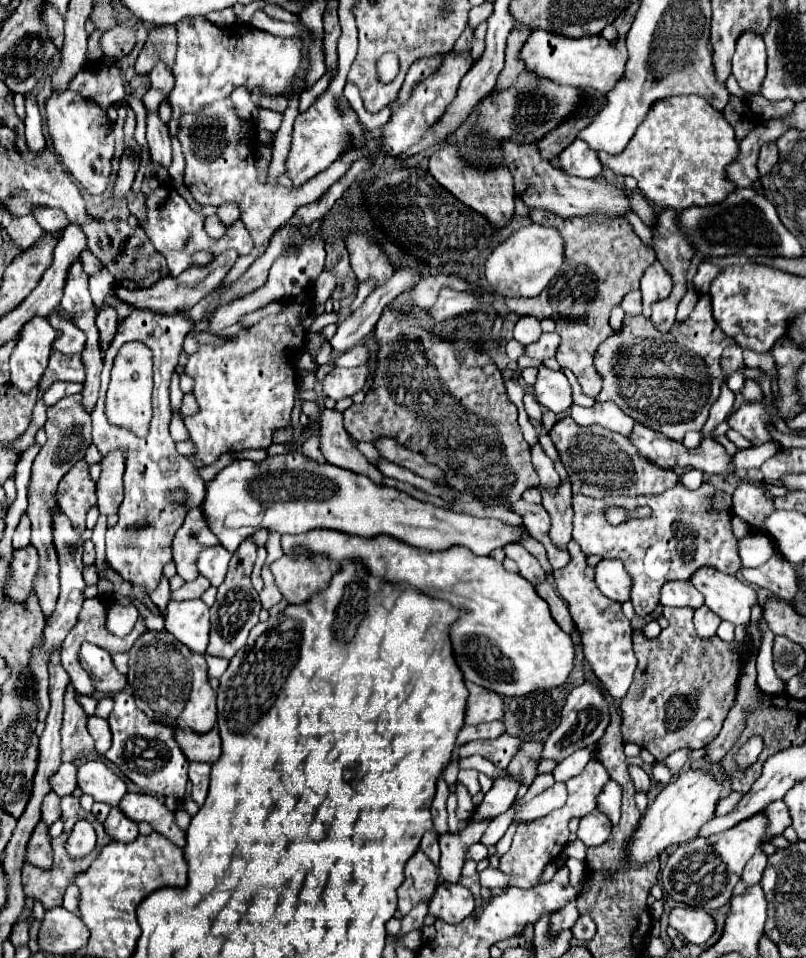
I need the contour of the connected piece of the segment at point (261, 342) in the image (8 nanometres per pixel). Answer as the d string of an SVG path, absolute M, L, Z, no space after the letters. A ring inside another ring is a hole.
M305 289L303 293L299 293L299 297L291 297L279 303L283 305L283 311L279 315L265 317L249 329L241 329L239 335L227 339L223 345L201 345L197 353L193 353L185 363L183 371L195 381L193 395L199 403L199 413L193 417L183 417L183 421L191 435L191 441L197 447L195 457L201 459L205 465L215 463L227 449L267 449L272 444L273 431L289 427L297 391L297 369L291 363L297 351L293 349L301 351L307 341L307 331L301 323L301 317L311 313L313 297L311 291Z

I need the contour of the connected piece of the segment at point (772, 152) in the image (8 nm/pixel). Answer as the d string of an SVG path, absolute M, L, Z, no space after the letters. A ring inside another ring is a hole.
M769 143L769 145L763 145L761 147L761 153L759 153L759 161L757 161L757 169L761 175L767 175L771 173L771 169L775 167L779 159L779 149L775 143Z

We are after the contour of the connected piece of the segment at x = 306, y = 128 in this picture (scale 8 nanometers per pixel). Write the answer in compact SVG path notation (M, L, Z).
M329 89L325 95L315 99L315 103L309 107L307 113L303 113L295 119L293 141L291 141L291 149L289 149L287 163L285 163L285 167L287 167L285 173L291 177L293 187L299 187L305 181L309 181L311 177L315 177L317 173L325 171L345 149L347 141L361 147L363 127L357 121L355 111L347 105L347 101L343 97L337 99L337 93L333 93Z

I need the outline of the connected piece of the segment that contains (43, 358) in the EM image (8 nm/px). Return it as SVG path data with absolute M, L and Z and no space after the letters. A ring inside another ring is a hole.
M33 317L21 329L21 339L11 355L11 385L21 393L29 393L39 385L51 355L51 341L57 335L57 329L43 317Z

